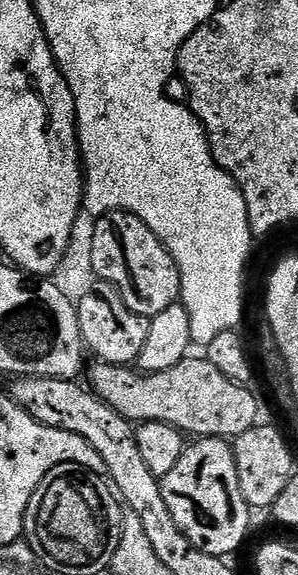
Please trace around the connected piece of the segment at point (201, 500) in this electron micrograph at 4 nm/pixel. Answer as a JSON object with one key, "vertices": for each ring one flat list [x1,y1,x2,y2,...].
{"vertices":[[203,437,190,444,183,448,176,467,172,467,172,471,160,479,164,503,168,503,168,511,172,511,172,519,176,519,180,531,188,535,200,552,226,559,231,556,229,553,236,552,245,543,252,516,250,505,244,499,244,491,240,491,240,475,236,475,234,451,231,442,220,437]]}

